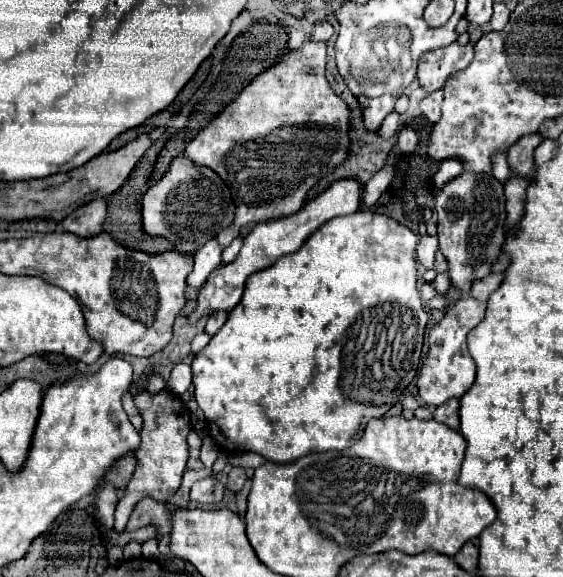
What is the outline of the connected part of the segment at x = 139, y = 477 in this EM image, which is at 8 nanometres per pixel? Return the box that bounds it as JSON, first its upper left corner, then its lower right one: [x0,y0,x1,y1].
[115,392,191,532]

